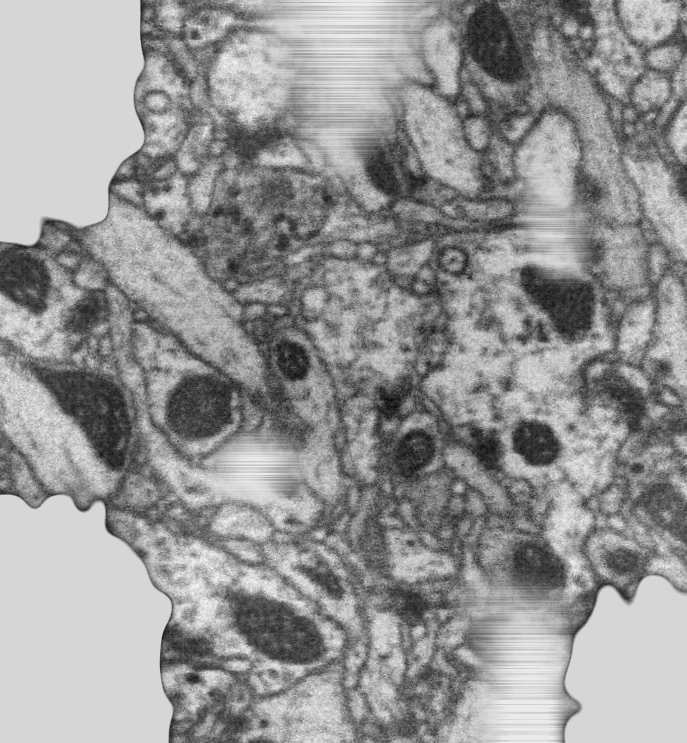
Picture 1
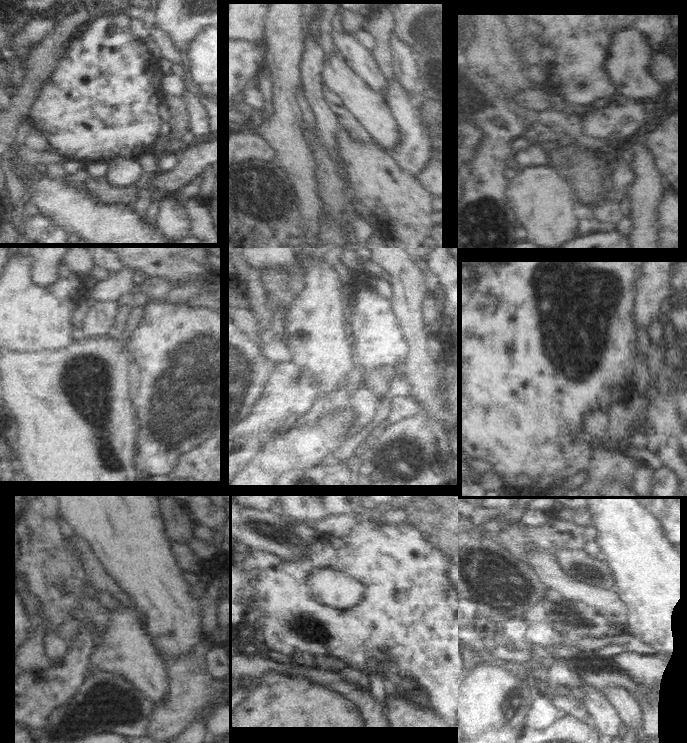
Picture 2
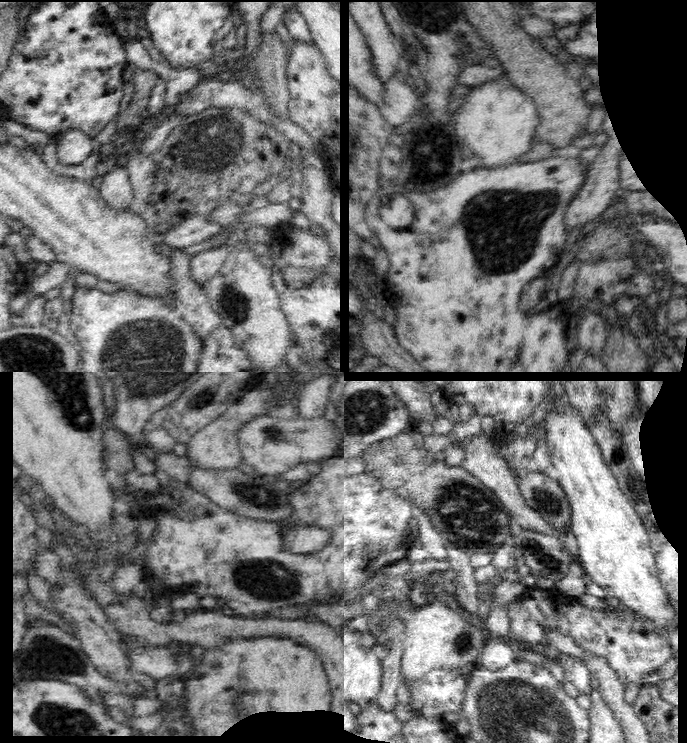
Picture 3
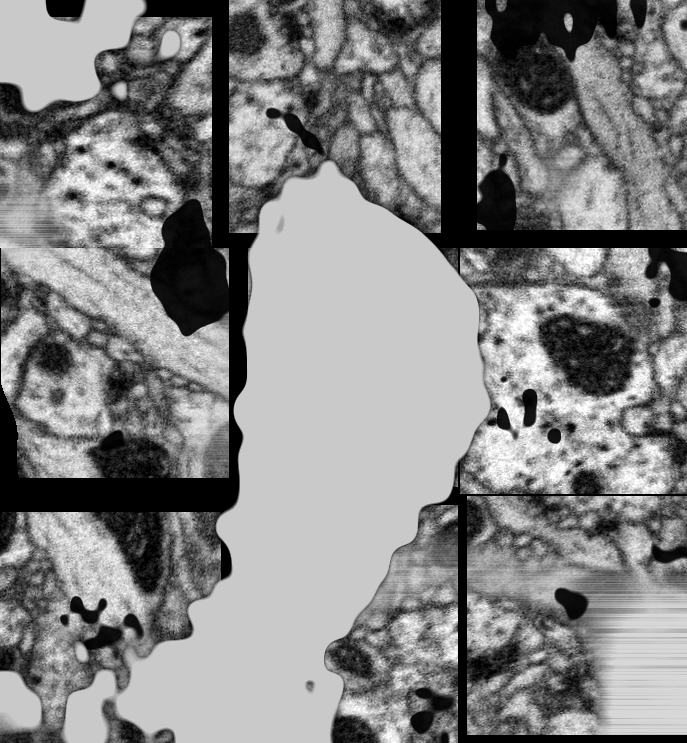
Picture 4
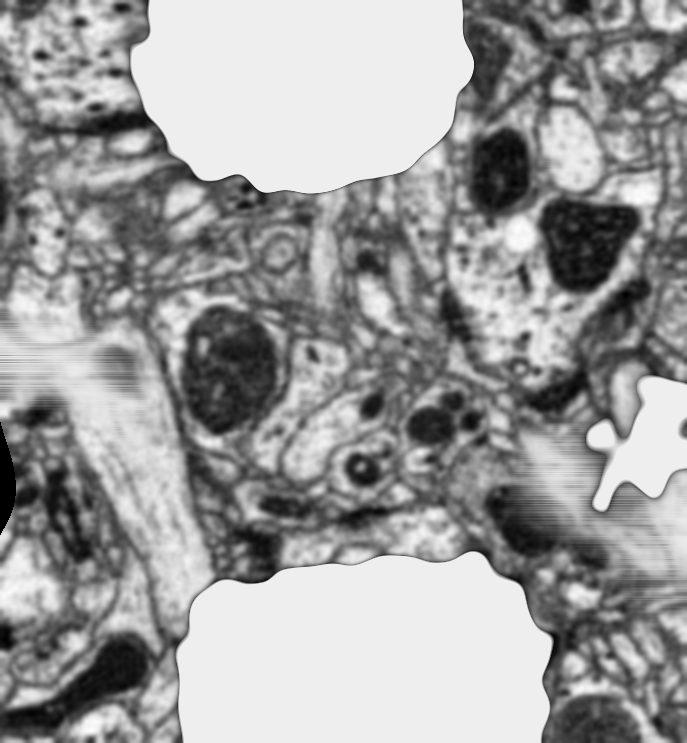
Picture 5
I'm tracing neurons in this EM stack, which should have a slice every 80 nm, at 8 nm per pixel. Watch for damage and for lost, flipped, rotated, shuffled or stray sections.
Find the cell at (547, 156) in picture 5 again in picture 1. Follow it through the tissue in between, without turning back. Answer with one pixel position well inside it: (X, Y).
(549, 159)

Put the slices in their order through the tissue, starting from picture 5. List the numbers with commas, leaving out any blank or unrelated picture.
5, 2, 3, 4, 1

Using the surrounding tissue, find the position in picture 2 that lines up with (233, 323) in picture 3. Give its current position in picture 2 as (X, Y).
(298, 359)

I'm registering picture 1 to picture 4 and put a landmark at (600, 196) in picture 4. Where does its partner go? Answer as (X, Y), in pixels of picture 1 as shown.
(559, 161)

